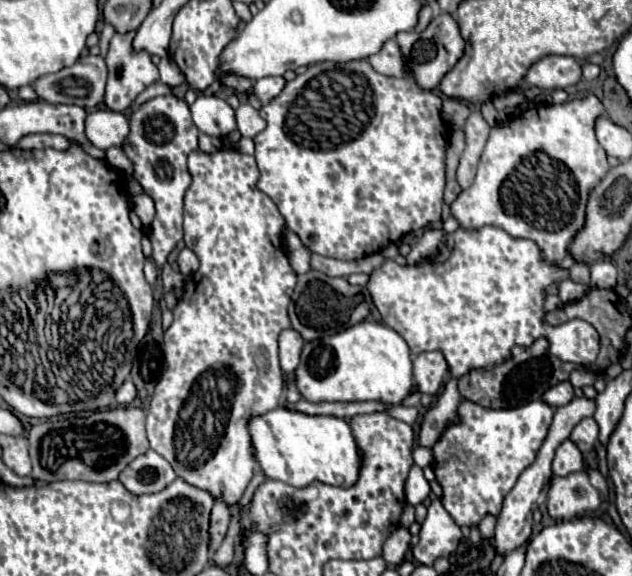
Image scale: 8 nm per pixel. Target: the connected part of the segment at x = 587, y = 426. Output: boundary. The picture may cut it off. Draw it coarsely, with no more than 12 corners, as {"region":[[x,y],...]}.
{"region":[[583,418],[569,440],[591,452],[597,444],[599,426],[593,418]]}

